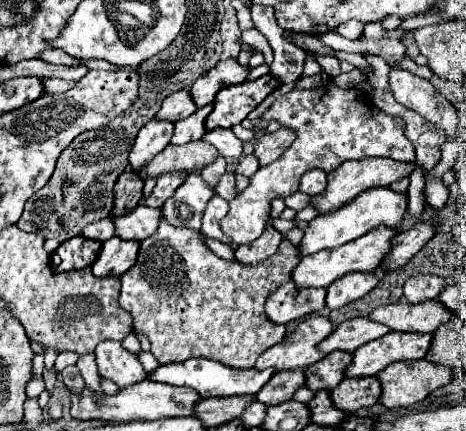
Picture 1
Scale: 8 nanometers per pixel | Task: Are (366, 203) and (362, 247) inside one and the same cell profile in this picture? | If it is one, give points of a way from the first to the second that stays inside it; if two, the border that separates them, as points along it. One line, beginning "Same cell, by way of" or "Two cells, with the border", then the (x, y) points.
Two cells, with the border (300, 258), (322, 252), (326, 249), (341, 247), (383, 224), (386, 227), (397, 230)

